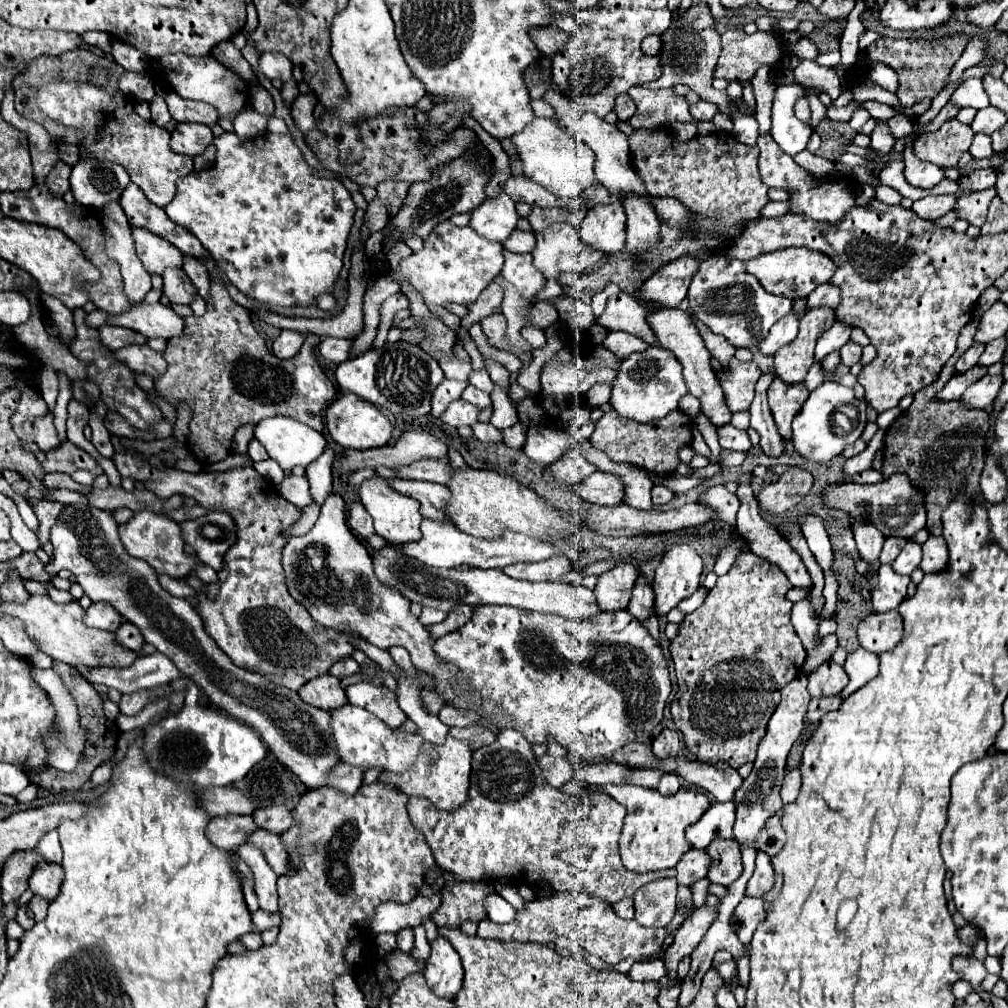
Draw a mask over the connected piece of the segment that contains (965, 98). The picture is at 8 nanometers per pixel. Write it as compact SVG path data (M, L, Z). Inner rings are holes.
M978 78L964 80L954 90L954 94L950 96L950 102L956 104L956 106L972 106L972 108L986 108L986 106L990 106L988 96L986 96L984 86L982 86L982 80L978 80Z

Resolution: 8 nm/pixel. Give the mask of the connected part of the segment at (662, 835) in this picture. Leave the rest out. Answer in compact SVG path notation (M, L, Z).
M590 784L588 790L604 790L612 798L616 798L622 806L626 806L628 814L620 834L620 858L622 864L632 872L654 872L674 868L682 858L682 854L690 850L690 844L684 838L684 828L688 824L694 824L710 806L708 798L702 792L686 788L680 788L672 796L662 796L658 790L632 784L618 784L618 786Z

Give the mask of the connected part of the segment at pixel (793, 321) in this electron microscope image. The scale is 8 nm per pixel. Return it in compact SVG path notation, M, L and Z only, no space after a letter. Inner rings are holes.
M790 312L786 318L782 318L780 322L776 322L770 328L770 334L762 340L762 344L758 344L758 350L764 356L772 356L774 352L778 352L782 346L786 346L788 342L792 342L798 334L798 320L800 316Z

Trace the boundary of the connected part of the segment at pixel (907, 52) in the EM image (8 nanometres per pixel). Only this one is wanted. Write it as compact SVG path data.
M966 36L958 38L948 38L948 40L936 40L936 42L926 42L926 40L892 40L892 38L880 38L872 42L866 48L866 54L870 60L884 62L898 72L900 78L900 88L898 88L898 100L904 106L914 106L922 98L934 98L946 84L948 72L950 72L954 62L960 58L968 44Z

